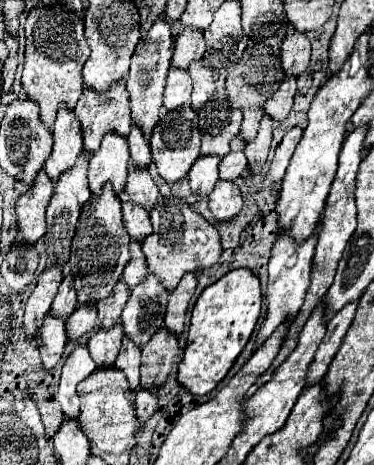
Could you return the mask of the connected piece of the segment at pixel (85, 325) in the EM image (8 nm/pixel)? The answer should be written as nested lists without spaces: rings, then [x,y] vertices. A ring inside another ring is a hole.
[[[78,304],[76,310],[66,320],[66,334],[70,340],[78,340],[96,328],[96,306]]]

